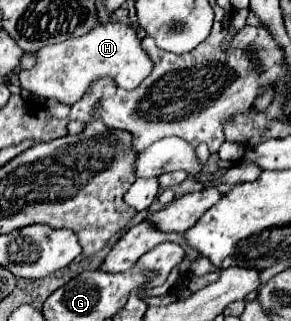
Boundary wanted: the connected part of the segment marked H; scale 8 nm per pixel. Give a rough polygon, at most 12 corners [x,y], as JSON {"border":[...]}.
{"border":[[97,24],[43,46],[21,88],[75,104],[111,76],[125,90],[153,70],[131,24]]}

